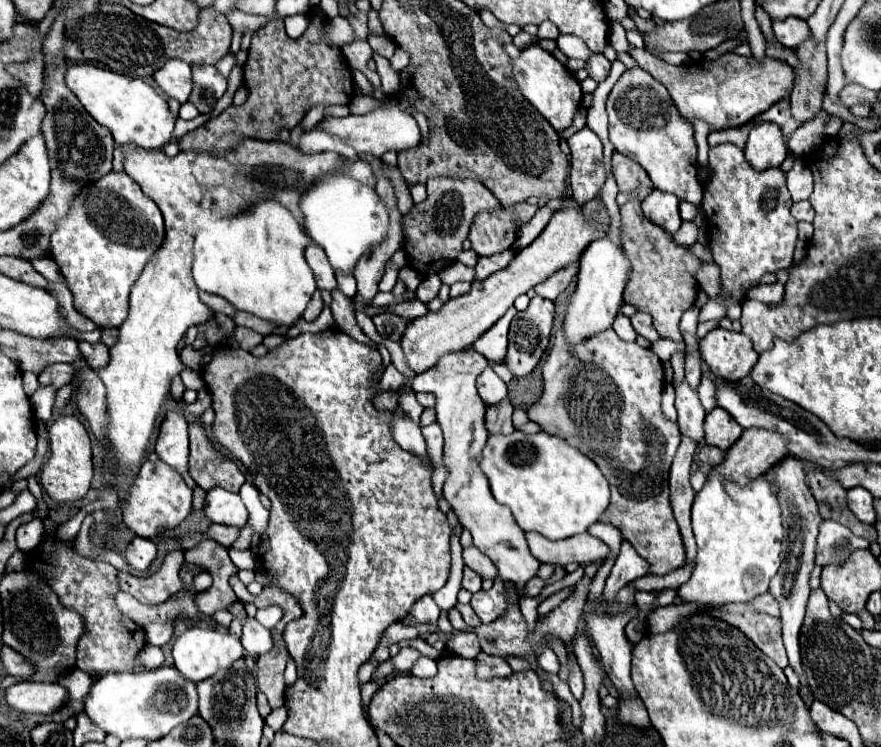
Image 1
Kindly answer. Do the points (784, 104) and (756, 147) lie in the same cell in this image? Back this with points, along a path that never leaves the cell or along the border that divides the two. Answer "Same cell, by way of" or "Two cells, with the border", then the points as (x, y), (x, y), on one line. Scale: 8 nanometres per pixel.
Two cells, with the border (756, 121), (767, 120), (773, 123), (777, 122), (777, 125), (781, 127), (784, 138), (786, 140)

